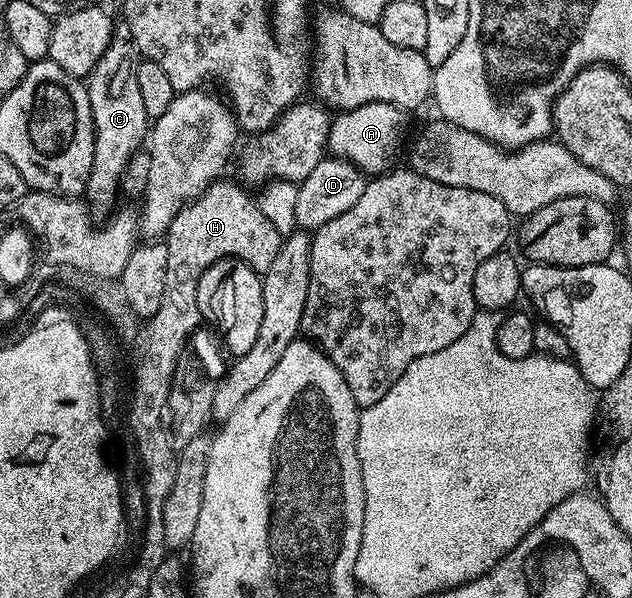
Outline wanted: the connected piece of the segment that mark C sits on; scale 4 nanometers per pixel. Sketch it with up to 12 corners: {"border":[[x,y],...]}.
{"border":[[131,33],[85,78],[95,128],[85,200],[106,218],[149,137]]}

